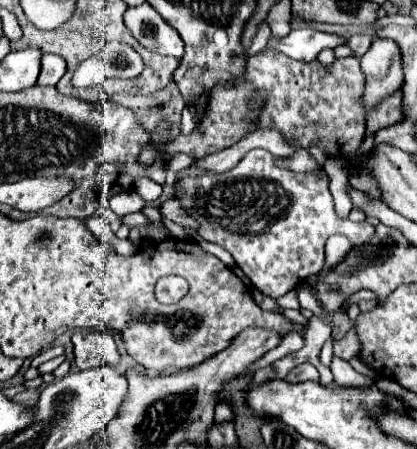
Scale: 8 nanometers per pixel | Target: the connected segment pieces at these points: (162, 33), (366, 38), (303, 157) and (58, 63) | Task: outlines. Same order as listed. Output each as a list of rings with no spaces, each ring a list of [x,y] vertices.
[[[148,3],[128,9],[124,13],[124,23],[130,29],[132,37],[138,39],[138,43],[146,49],[178,59],[184,55],[184,43],[176,29],[172,29]]]
[[[354,35],[354,37],[348,39],[348,45],[354,49],[354,53],[358,57],[362,57],[368,51],[368,47],[372,45],[372,39],[374,37],[370,37],[370,35]]]
[[[306,149],[296,151],[292,157],[280,159],[280,165],[282,165],[282,167],[288,167],[288,169],[292,169],[292,171],[300,171],[300,173],[320,169],[320,165],[314,161],[314,157],[312,157]]]
[[[44,55],[38,85],[56,85],[66,73],[66,61],[60,55]]]

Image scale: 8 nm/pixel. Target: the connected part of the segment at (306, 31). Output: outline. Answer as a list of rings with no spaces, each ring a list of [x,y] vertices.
[[[304,27],[304,29],[292,29],[284,39],[270,39],[268,47],[288,55],[290,59],[310,63],[318,59],[320,51],[336,49],[338,45],[344,45],[344,43],[346,43],[344,37]]]

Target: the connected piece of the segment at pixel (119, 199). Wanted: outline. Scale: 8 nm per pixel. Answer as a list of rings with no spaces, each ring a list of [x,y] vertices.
[[[135,191],[122,192],[110,198],[111,209],[119,216],[141,211],[146,202]]]

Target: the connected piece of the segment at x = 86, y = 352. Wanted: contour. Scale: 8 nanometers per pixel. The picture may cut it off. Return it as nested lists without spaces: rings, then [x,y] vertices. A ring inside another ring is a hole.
[[[76,331],[72,335],[74,345],[74,361],[78,369],[92,369],[100,367],[104,363],[116,365],[120,361],[120,353],[116,349],[114,337],[108,333],[90,333],[88,331]]]

